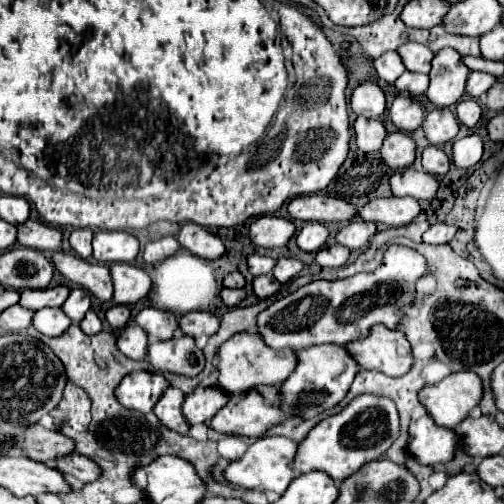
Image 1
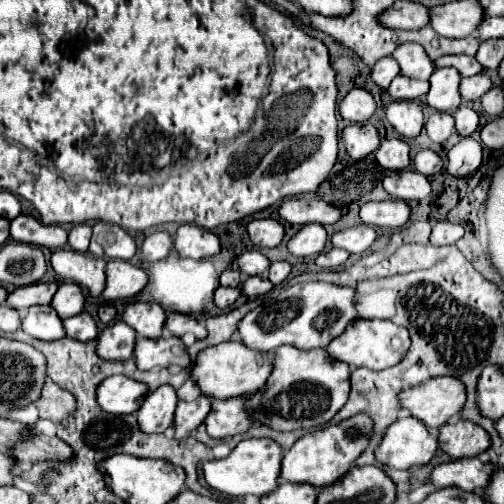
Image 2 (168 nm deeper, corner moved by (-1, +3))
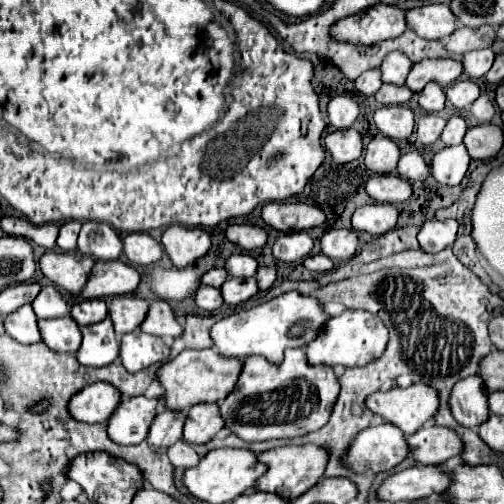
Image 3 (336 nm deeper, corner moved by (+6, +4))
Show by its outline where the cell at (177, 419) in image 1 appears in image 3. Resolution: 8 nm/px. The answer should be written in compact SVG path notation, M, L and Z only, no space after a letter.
M133 396L125 398L113 416L109 418L109 438L117 444L139 444L149 434L149 424L155 418L157 398L147 396Z

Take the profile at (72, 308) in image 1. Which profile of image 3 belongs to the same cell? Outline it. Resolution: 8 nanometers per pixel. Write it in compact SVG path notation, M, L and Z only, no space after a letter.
M45 286L33 300L33 310L37 318L65 318L69 316L69 304L55 286Z

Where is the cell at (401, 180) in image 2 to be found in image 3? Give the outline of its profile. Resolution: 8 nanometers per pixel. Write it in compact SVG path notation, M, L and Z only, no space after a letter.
M373 174L365 184L367 194L377 202L399 204L411 198L413 184L397 174Z

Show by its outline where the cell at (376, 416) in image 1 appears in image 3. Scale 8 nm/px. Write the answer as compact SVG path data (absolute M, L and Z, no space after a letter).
M315 444L281 446L281 448L261 452L259 460L267 464L267 472L261 476L261 480L257 480L257 490L275 492L275 494L285 496L287 500L295 500L323 478L327 460L329 460L329 452L325 452L325 448L317 448Z

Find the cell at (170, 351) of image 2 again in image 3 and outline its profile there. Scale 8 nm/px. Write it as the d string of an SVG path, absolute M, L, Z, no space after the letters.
M141 330L129 332L121 336L121 352L119 358L127 372L139 372L145 370L157 362L169 360L169 346L151 334L145 334Z

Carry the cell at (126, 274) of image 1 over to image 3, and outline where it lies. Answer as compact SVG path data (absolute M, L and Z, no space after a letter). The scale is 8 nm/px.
M97 260L81 296L89 300L103 296L123 296L131 294L129 290L135 290L137 286L139 286L139 272L133 266L123 264L119 260L113 262Z

